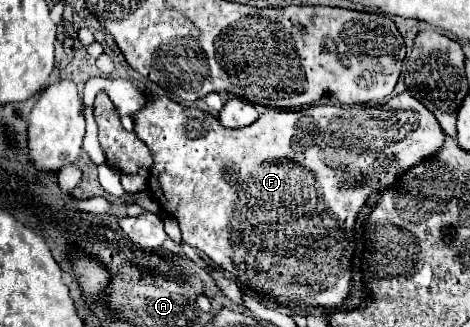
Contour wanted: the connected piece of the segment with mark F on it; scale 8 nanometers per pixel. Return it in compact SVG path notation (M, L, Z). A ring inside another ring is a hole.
M146 92L146 106L132 114L134 118L134 132L140 140L146 142L146 146L152 152L152 176L156 178L156 188L162 192L162 208L168 212L168 216L178 220L178 226L182 230L182 240L188 246L194 246L202 250L214 264L218 264L222 270L230 272L240 284L256 290L262 298L284 304L288 308L328 308L338 310L340 304L348 298L350 284L352 284L352 248L348 230L352 230L352 224L356 220L356 214L364 206L368 196L378 196L380 190L388 188L396 182L398 174L406 172L414 164L426 160L432 152L440 150L444 144L444 132L430 110L426 110L412 94L402 92L382 104L372 106L308 106L300 110L270 110L264 112L254 124L246 128L224 128L218 124L218 118L202 112L198 108L186 108L182 104L176 104L164 94L150 94Z

